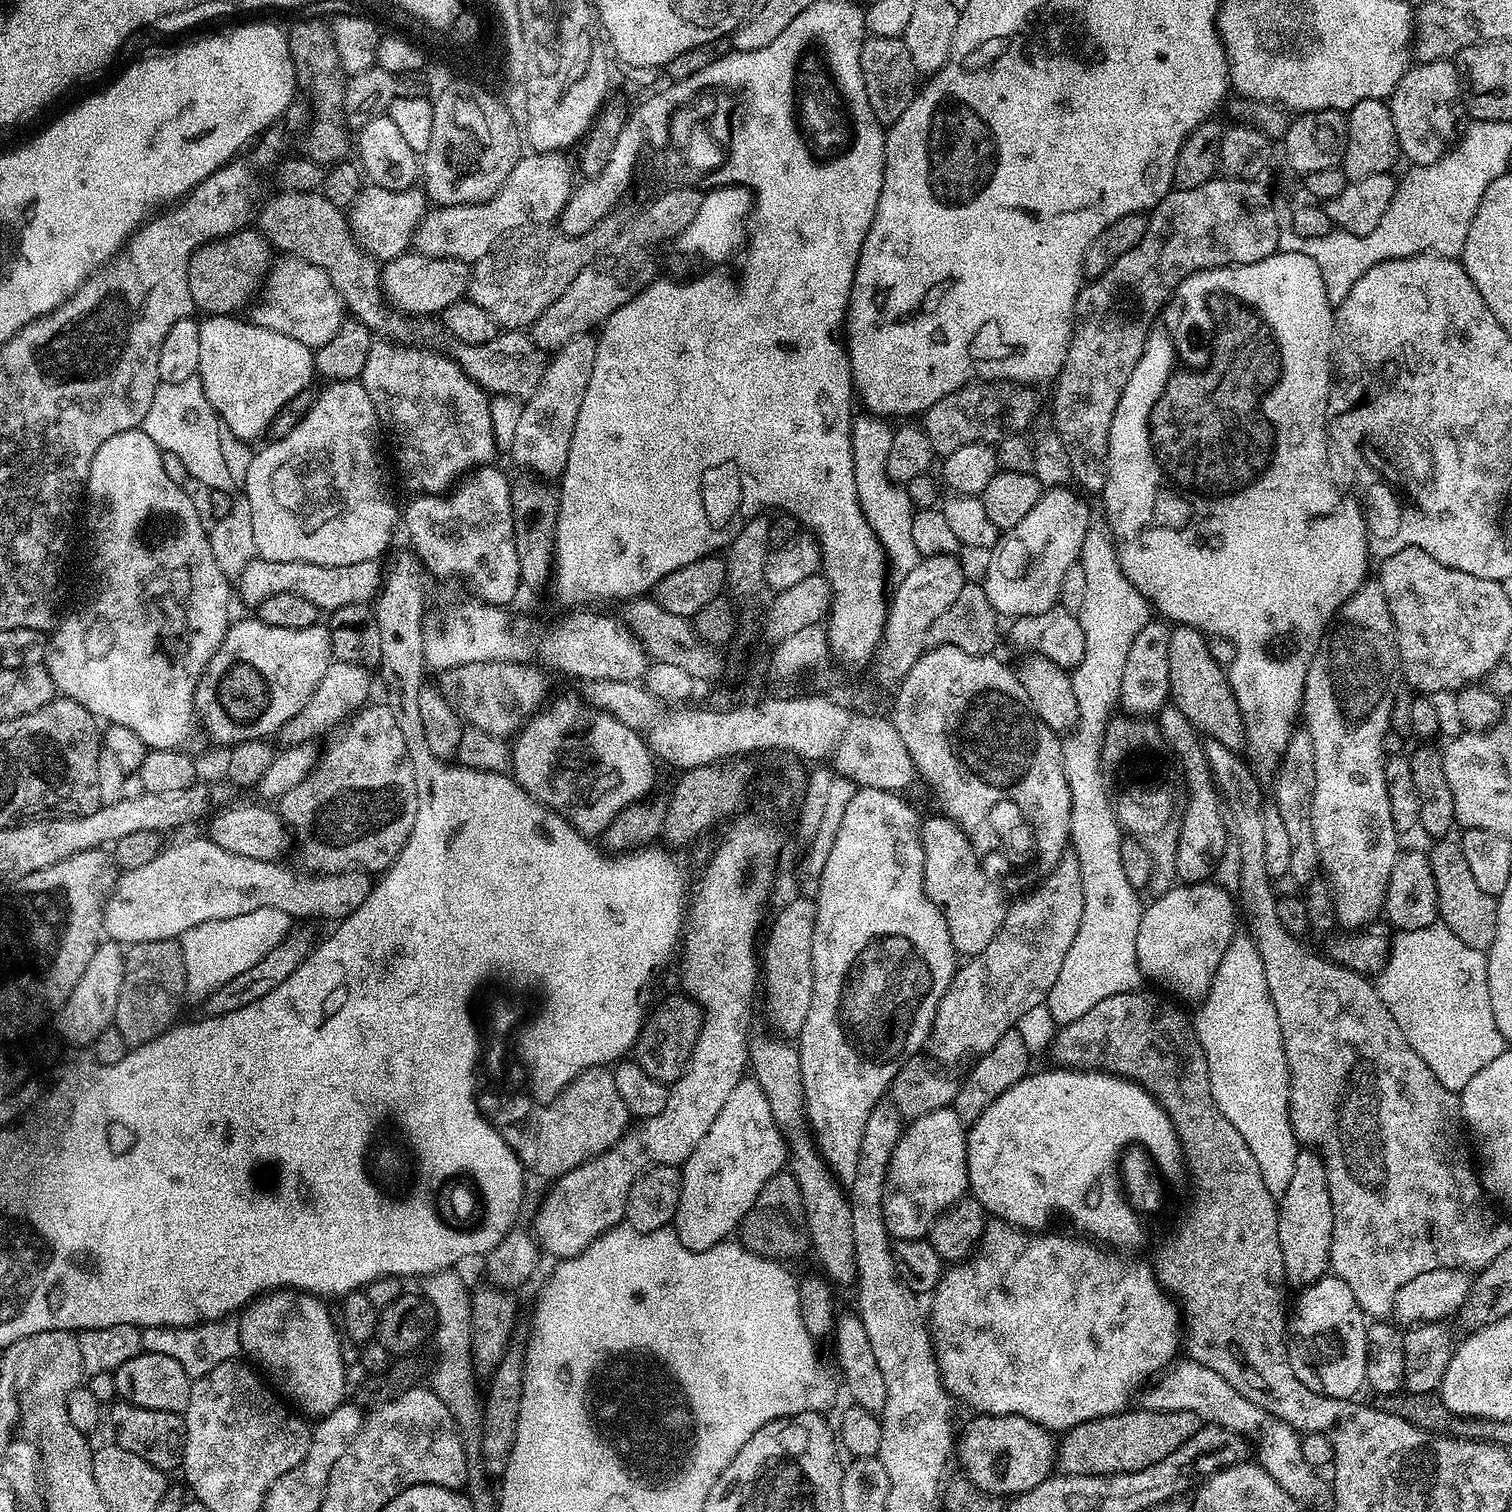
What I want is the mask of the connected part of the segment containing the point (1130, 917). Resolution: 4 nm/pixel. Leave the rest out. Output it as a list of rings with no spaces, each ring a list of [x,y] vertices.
[[[1089,531],[1082,542],[1080,560],[1088,579],[1078,613],[1082,633],[1085,634],[1085,654],[1070,672],[1074,698],[1078,698],[1078,722],[1063,737],[1062,743],[1066,782],[1072,799],[1070,842],[1075,855],[1080,857],[1085,908],[1082,910],[1082,922],[1074,934],[1074,946],[1070,946],[1070,954],[1066,954],[1062,970],[1058,970],[1058,982],[1054,982],[1046,1003],[1034,1006],[1034,1010],[1026,1010],[1020,1019],[1018,1030],[1022,1034],[1022,1042],[1026,1042],[1033,1054],[1047,1053],[1051,1049],[1058,1025],[1082,1018],[1082,1014],[1086,1014],[1086,1010],[1094,1010],[1102,998],[1139,989],[1142,981],[1136,961],[1141,893],[1130,886],[1126,873],[1122,871],[1122,829],[1116,819],[1114,800],[1100,755],[1104,731],[1114,715],[1112,704],[1114,708],[1120,698],[1126,654],[1130,654],[1134,634],[1138,634],[1138,630],[1149,622],[1150,605],[1121,570],[1111,535]]]

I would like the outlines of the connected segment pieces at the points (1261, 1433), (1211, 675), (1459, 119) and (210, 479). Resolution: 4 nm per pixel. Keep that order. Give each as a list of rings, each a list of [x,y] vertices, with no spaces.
[[[1180,1358],[1167,1370],[1159,1373],[1143,1389],[1143,1407],[1150,1412],[1189,1412],[1200,1417],[1201,1421],[1218,1424],[1236,1432],[1254,1445],[1254,1456],[1261,1468],[1286,1490],[1286,1494],[1301,1505],[1324,1504],[1330,1500],[1330,1484],[1319,1471],[1306,1462],[1300,1445],[1301,1433],[1291,1424],[1282,1422],[1274,1414],[1262,1410],[1250,1398],[1242,1398],[1218,1370],[1202,1366],[1191,1358]]]
[[[1182,624],[1172,628],[1170,634],[1170,700],[1186,718],[1195,726],[1197,732],[1207,734],[1211,739],[1222,742],[1228,748],[1239,749],[1244,744],[1244,715],[1238,710],[1238,702],[1234,698],[1232,688],[1228,685],[1228,673],[1216,661],[1212,648],[1207,644],[1205,633]]]
[[[1451,59],[1413,63],[1392,91],[1390,115],[1403,159],[1408,159],[1409,165],[1438,162],[1456,143],[1466,120],[1459,67]]]
[[[199,375],[186,378],[186,382],[170,382],[169,384],[163,382],[160,383],[160,385],[158,385],[158,387],[154,390],[154,402],[150,402],[150,410],[146,410],[146,418],[144,419],[142,430],[152,441],[154,441],[154,443],[160,448],[161,452],[178,454],[178,458],[182,458],[182,463],[186,466],[189,477],[199,480],[204,488],[214,492],[232,492],[233,489],[235,489],[235,484],[237,487],[237,477],[236,480],[232,477],[232,468],[228,465],[227,458],[224,457],[224,440],[220,437],[220,432],[222,433],[222,421],[220,417],[217,416],[214,406],[210,406],[210,398],[206,398],[206,390],[202,386]]]

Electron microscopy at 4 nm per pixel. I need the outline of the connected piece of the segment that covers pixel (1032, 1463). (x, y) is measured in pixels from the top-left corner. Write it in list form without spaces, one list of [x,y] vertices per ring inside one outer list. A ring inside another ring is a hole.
[[[976,1414],[973,1415],[973,1417],[973,1420],[970,1421],[961,1432],[959,1429],[958,1460],[960,1456],[960,1464],[964,1467],[963,1475],[971,1480],[974,1486],[978,1486],[983,1492],[989,1493],[996,1498],[1001,1498],[1000,1496],[1004,1496],[1003,1498],[1011,1498],[1015,1496],[1017,1492],[1029,1492],[1030,1490],[1034,1490],[1034,1486],[1038,1486],[1042,1483],[1047,1476],[1053,1475],[1054,1469],[1057,1467],[1056,1454],[1058,1451],[1058,1444],[1054,1439],[1053,1433],[1049,1432],[1048,1429],[1038,1426],[1034,1422],[1030,1422],[1021,1416],[989,1416],[987,1414]]]

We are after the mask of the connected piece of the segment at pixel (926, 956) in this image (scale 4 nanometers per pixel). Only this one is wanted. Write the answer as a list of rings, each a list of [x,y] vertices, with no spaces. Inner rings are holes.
[[[857,787],[846,810],[843,811],[842,822],[831,847],[830,858],[826,861],[819,874],[814,899],[816,901],[816,921],[812,935],[812,969],[814,970],[814,998],[810,998],[810,1014],[806,1014],[806,1026],[798,1034],[800,1049],[800,1065],[802,1066],[802,1086],[804,1087],[804,1111],[806,1124],[814,1133],[816,1149],[828,1164],[832,1175],[841,1185],[851,1186],[858,1174],[858,1154],[862,1150],[862,1134],[866,1130],[866,1122],[870,1122],[870,1114],[874,1106],[885,1099],[891,1089],[898,1070],[910,1057],[917,1055],[928,1043],[932,1035],[934,1014],[950,986],[952,977],[958,967],[958,953],[950,938],[950,926],[946,922],[943,910],[935,904],[924,892],[924,847],[920,841],[919,816],[910,805],[904,801],[903,795],[877,788]]]

